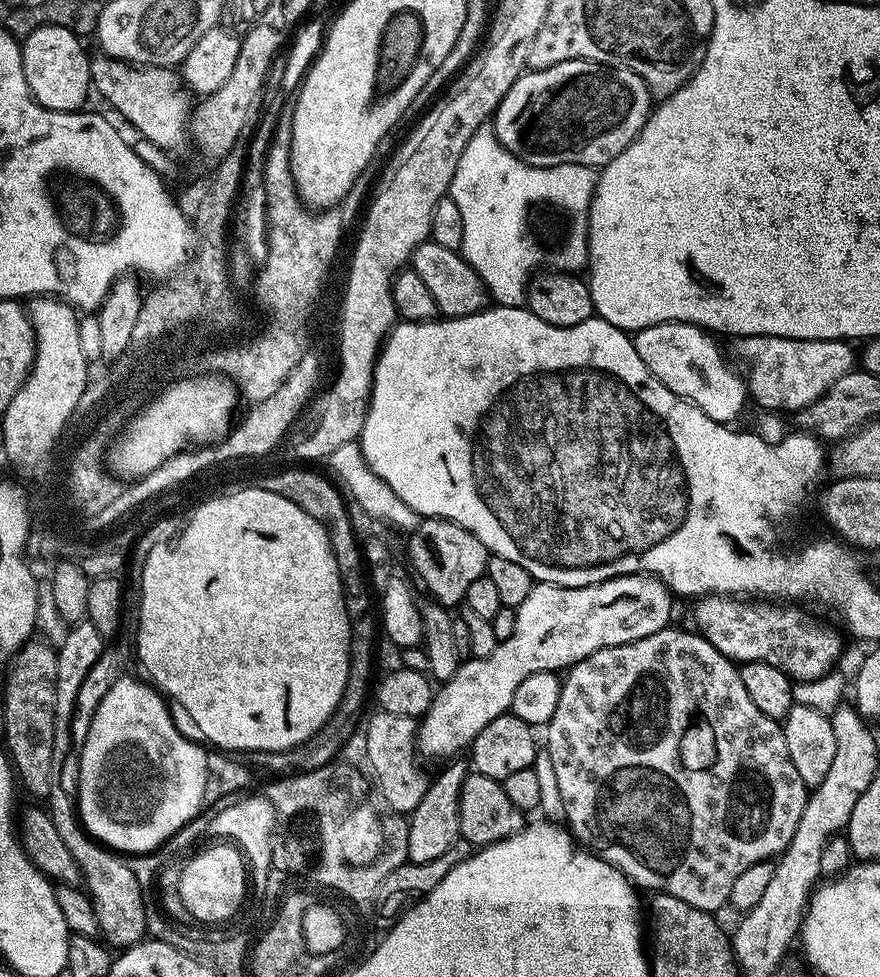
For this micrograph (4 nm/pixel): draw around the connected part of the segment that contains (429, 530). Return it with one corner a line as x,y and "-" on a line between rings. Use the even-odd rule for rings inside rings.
443,518
435,519
421,519
420,525
407,537
408,560
412,563
417,578
424,583
424,588
428,591
425,593
431,599
445,606
456,603
459,605
466,590
470,590
470,582
487,573
490,553
473,532
464,528
463,523

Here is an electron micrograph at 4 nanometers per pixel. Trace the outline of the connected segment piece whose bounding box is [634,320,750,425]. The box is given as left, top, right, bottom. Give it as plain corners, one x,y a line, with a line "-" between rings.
666,322
665,324
655,324
649,328
641,328
634,336
638,358
646,362
646,366
676,396
681,396
683,400
688,400
696,404
710,418
717,420
719,424
731,425
732,419
744,408
744,403
749,403
749,389
742,375
739,376
734,369
728,365
728,360
724,357
722,349
716,345
717,337
713,333
699,328
696,324
686,322

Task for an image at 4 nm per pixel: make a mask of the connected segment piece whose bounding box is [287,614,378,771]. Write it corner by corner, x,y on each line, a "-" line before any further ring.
370,614
357,617
352,625
351,642
351,674
347,680
347,688
343,692
343,698
336,707
335,714
325,722
305,744
300,744
292,748
287,753
290,756
290,762
296,764
302,771
316,769
331,763
344,749
344,744
357,731
359,720
366,702
366,696
370,694
370,684
368,680
372,672
372,652
374,650
374,638
378,636
378,626

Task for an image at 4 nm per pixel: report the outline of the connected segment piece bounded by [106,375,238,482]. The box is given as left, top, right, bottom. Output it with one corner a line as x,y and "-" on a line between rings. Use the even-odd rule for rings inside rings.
221,375
193,376
170,384
153,404
145,403
109,445
107,471
132,482
150,474
189,445
209,445
227,436
234,424
232,411
238,401
237,387
231,380

